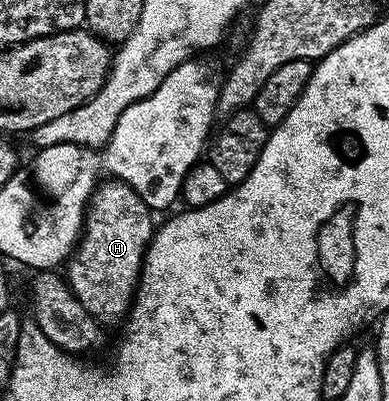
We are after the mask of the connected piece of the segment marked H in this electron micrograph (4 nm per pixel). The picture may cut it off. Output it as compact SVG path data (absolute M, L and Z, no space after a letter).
M118 179L101 182L88 200L88 210L84 212L84 229L80 233L76 250L66 264L66 278L74 297L82 301L82 309L94 316L97 323L119 324L132 308L132 301L136 298L136 284L140 281L140 270L144 264L144 254L148 252L148 242L154 234L152 218L153 212L142 201L142 197L138 197L138 193L130 189L130 185Z

